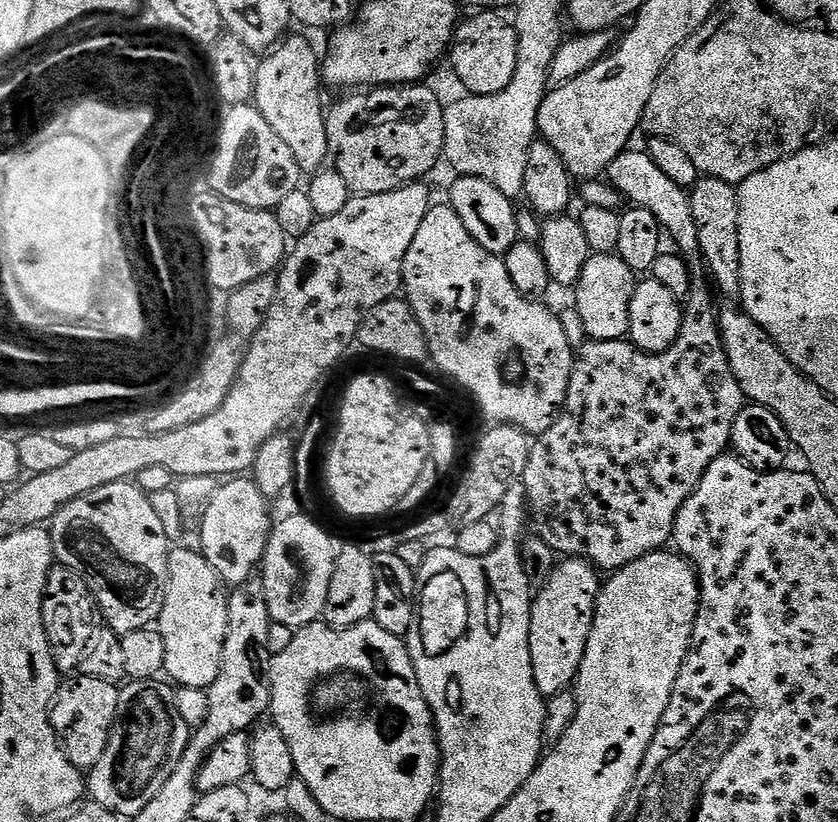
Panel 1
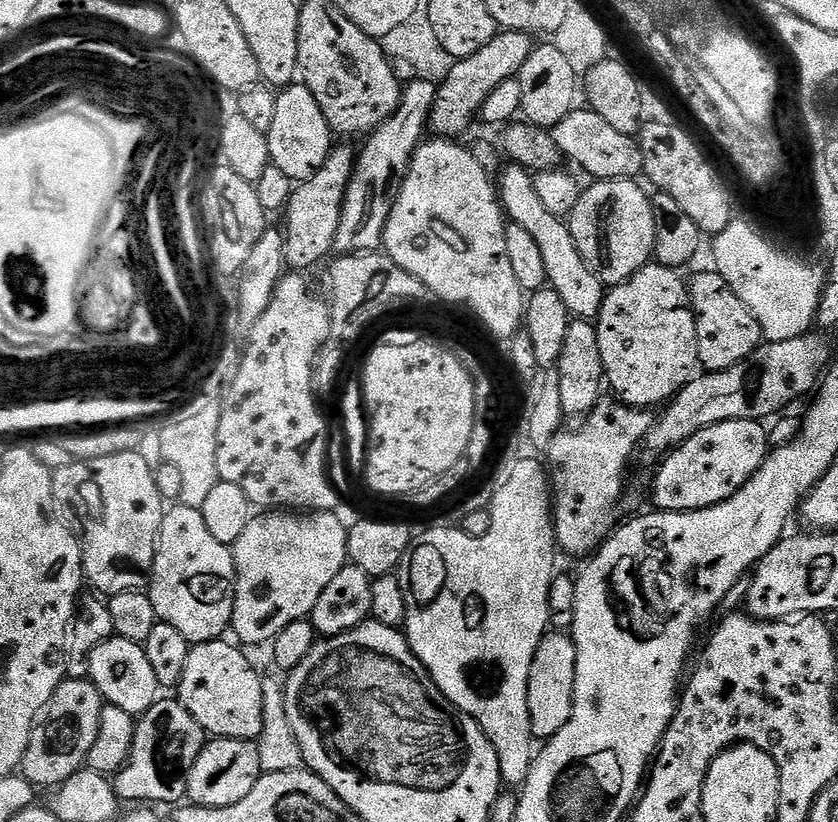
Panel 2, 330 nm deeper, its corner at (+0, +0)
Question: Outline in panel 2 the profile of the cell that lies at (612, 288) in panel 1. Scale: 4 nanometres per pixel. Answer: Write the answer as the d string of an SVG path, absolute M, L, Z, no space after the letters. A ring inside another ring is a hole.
M509 163L507 167L499 173L500 180L498 176L498 195L507 219L523 226L534 237L534 242L538 242L538 250L542 250L542 262L546 266L548 284L556 291L558 298L566 302L566 310L575 319L595 321L602 310L606 295L605 284L582 258L567 223L561 217L550 214L550 210L546 210L546 206L538 199L532 181L533 173L520 164Z

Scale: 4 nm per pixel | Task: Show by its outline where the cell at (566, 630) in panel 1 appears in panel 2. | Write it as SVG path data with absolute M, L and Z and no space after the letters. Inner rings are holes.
M564 630L549 631L542 638L534 654L528 679L528 705L530 706L530 726L537 741L548 740L566 722L574 710L574 674L576 673L576 644Z

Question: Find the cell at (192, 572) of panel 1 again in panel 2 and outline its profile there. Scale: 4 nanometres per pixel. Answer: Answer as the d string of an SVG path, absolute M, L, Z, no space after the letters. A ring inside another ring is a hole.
M180 502L165 511L162 526L158 530L156 553L146 591L154 602L157 621L174 626L174 630L178 630L178 634L182 634L189 645L221 639L225 635L224 631L229 631L236 601L236 558L229 545L218 542L218 538L210 534L206 518L202 518L198 508L191 508Z

